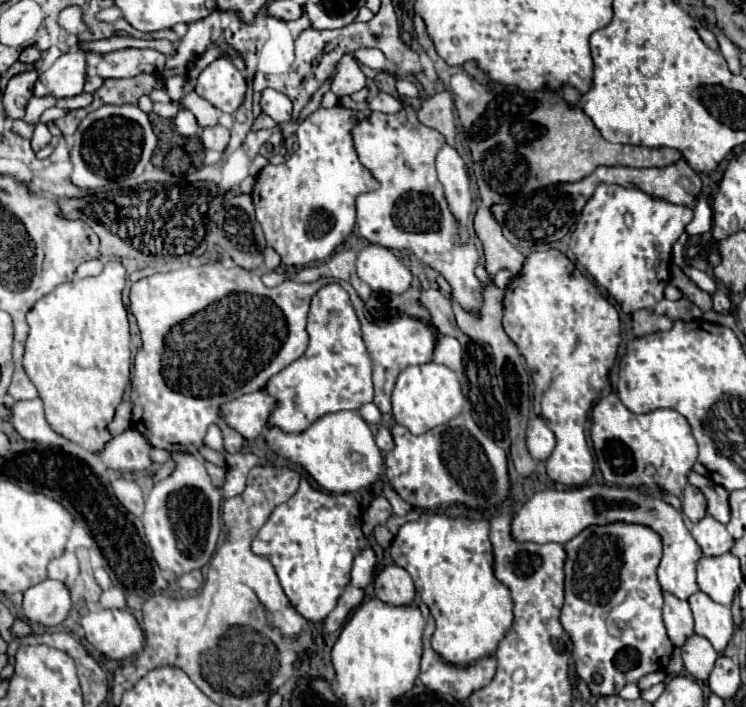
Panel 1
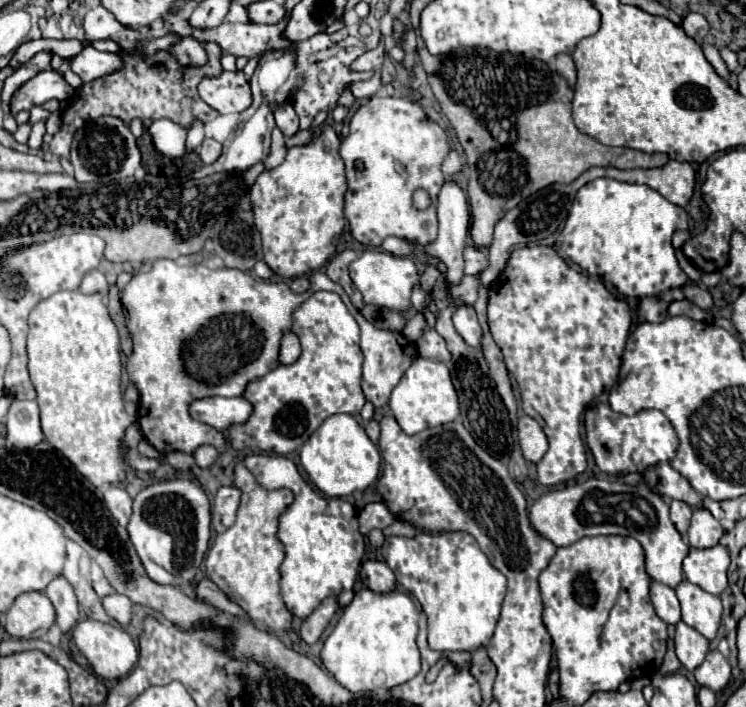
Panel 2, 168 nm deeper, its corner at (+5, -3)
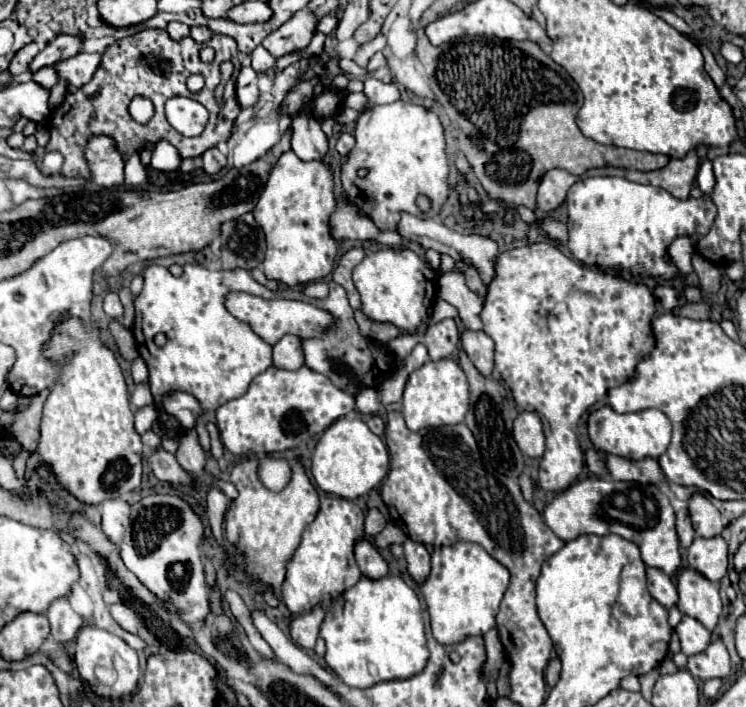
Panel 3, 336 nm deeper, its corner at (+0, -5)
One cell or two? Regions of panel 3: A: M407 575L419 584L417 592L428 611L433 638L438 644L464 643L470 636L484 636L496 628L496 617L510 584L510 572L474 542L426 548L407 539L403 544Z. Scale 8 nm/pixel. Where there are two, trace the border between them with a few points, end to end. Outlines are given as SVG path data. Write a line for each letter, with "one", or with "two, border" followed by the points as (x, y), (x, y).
A: two, border (431, 550), (429, 553), (428, 574), (419, 584)

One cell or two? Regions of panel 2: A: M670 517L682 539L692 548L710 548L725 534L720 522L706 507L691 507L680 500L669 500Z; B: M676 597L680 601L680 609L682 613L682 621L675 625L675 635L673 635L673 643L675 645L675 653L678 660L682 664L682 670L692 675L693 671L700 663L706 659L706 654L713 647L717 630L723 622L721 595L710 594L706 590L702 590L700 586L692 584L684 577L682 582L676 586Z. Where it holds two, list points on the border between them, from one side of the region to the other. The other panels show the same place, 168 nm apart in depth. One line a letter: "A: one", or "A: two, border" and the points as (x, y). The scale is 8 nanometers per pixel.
A: two, border (693, 507), (686, 533), (688, 541)
B: two, border (682, 621), (697, 629), (713, 642)

